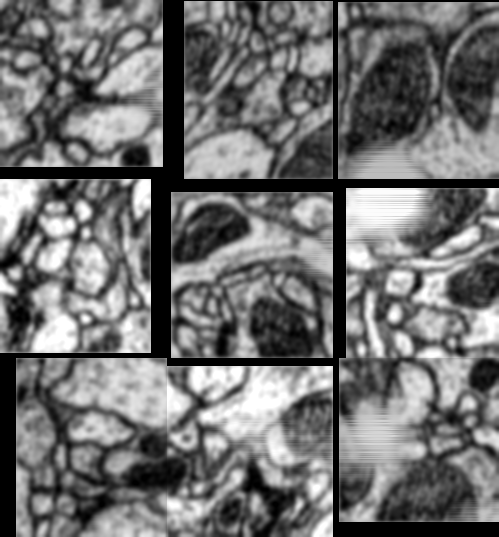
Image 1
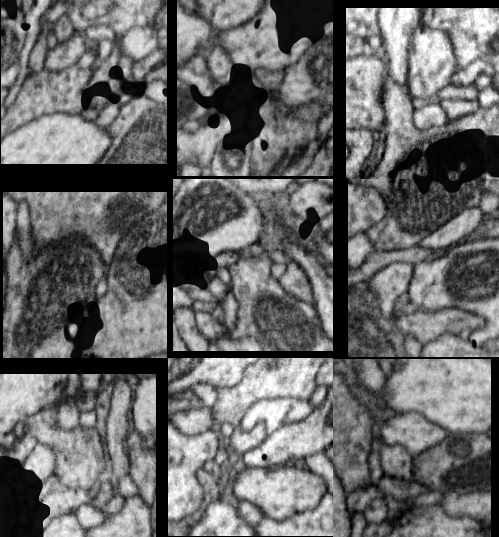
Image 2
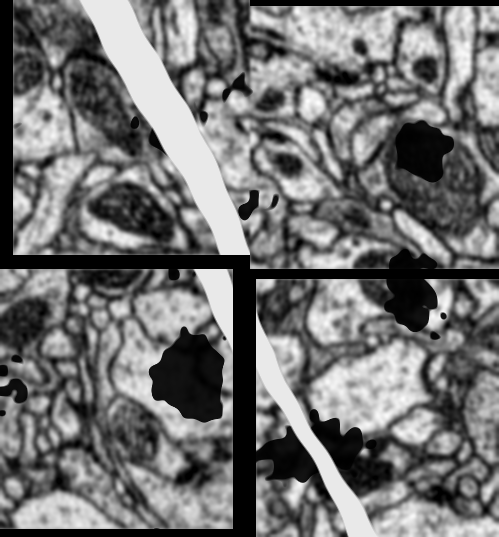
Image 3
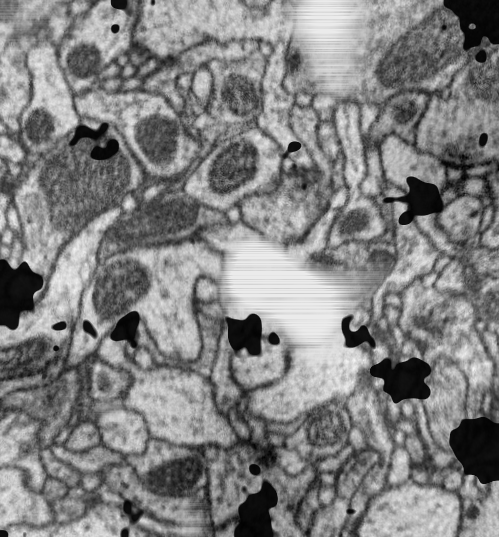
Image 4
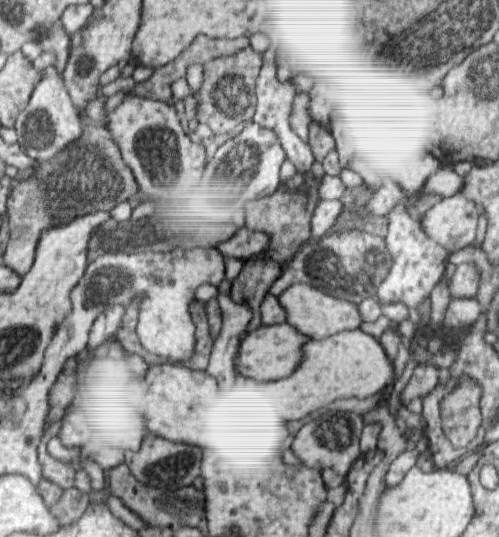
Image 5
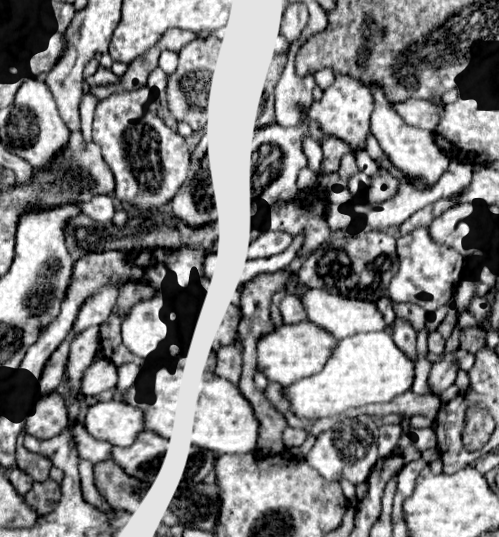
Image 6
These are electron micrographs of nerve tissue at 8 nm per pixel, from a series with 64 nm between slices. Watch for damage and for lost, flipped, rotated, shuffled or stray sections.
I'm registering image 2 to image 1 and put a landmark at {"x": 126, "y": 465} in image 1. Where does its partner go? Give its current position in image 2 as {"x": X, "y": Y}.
{"x": 431, "y": 468}

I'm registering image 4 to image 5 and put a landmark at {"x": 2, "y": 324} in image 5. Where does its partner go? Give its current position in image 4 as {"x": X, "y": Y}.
{"x": 21, "y": 333}

